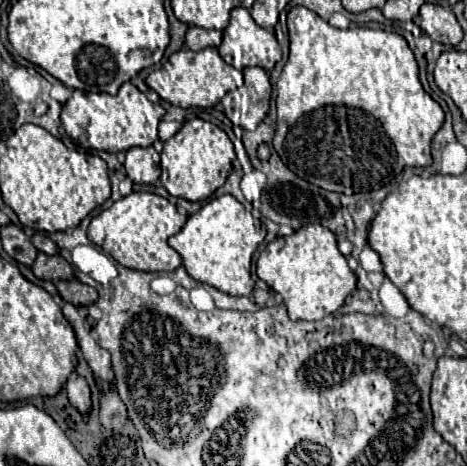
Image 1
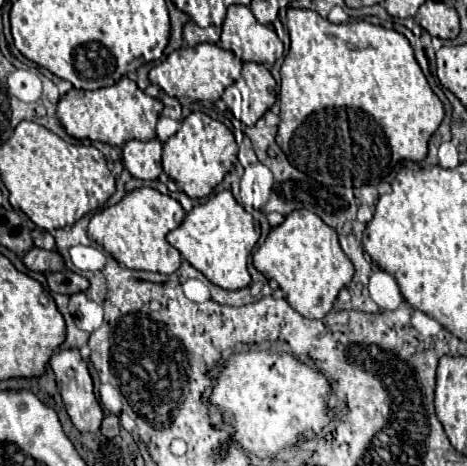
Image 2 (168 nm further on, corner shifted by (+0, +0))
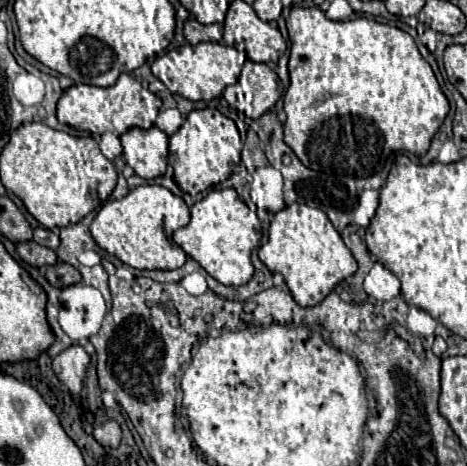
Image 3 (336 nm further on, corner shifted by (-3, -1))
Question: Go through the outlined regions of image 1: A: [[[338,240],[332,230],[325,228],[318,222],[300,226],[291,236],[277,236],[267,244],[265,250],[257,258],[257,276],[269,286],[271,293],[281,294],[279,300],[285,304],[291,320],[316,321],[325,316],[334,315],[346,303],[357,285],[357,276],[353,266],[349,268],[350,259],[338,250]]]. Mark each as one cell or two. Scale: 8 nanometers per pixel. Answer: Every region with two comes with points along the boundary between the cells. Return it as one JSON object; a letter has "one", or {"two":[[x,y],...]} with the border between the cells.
{"A":"one"}

